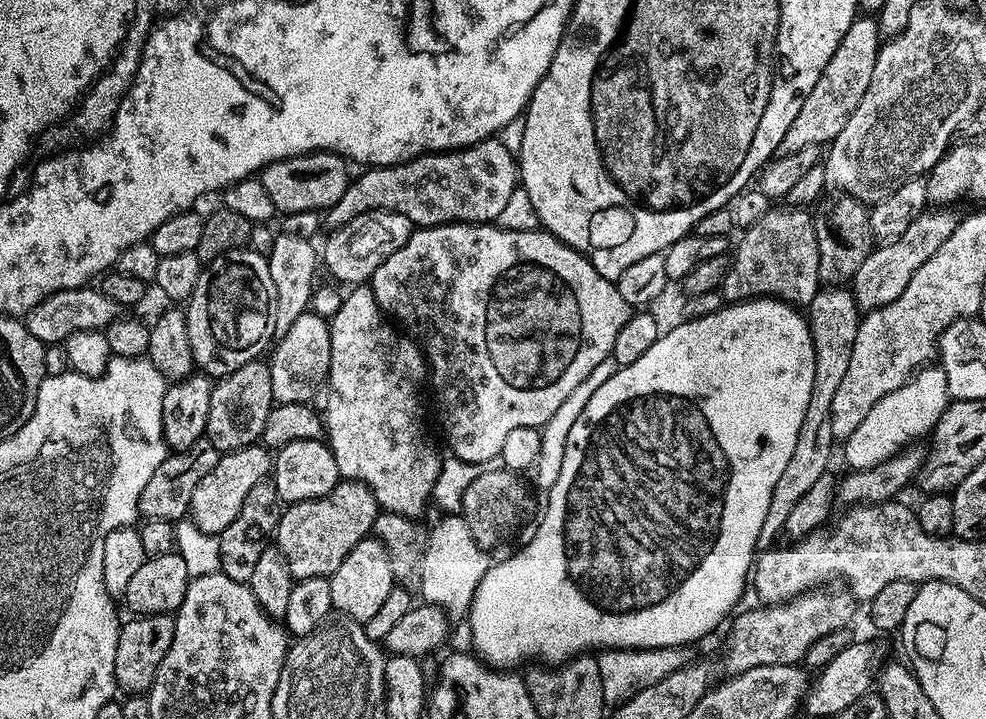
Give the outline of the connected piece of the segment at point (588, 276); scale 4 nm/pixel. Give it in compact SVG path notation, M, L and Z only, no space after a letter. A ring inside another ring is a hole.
M496 222L487 224L439 224L433 228L416 228L412 233L412 237L406 242L406 246L402 246L402 250L394 250L394 254L390 254L390 258L386 258L386 262L382 262L382 266L378 266L378 270L374 270L370 287L381 312L391 317L405 333L411 334L422 341L422 351L426 357L426 368L430 373L430 388L432 384L432 392L436 395L436 416L440 419L441 426L444 427L445 438L452 443L451 455L461 459L462 462L479 464L481 466L487 465L487 460L495 461L499 457L502 446L506 442L506 437L512 431L519 430L521 426L530 426L531 428L543 426L554 414L554 410L558 410L558 406L562 406L562 402L566 402L566 398L570 398L570 394L574 394L574 386L578 386L578 382L582 382L582 378L586 378L586 374L590 374L590 370L594 370L594 366L598 366L598 362L611 357L614 338L618 334L618 330L622 330L622 326L626 326L626 322L634 314L633 305L628 304L626 298L622 298L622 294L618 294L615 283L606 279L602 274L598 274L598 270L594 270L594 266L590 266L590 262L586 257L580 252L575 252L569 244L563 244L557 236L551 236L549 232L543 230L518 232L514 229L500 228Z

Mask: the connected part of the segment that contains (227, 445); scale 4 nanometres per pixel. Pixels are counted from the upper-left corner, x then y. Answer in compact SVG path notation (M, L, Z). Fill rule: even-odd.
M263 359L246 362L246 366L238 366L234 374L219 377L213 383L210 414L206 414L205 437L222 454L242 450L263 437L266 418L270 418L270 410L273 407L267 363Z

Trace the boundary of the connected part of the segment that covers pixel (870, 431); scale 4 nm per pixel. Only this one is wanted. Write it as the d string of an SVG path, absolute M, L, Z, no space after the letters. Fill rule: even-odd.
M939 366L921 367L901 388L886 394L886 398L878 398L878 402L874 402L870 414L866 414L866 419L856 427L854 434L843 441L844 460L849 464L847 467L852 470L873 468L886 462L903 448L920 442L923 436L925 439L936 427L938 418L942 418L949 403L946 370Z

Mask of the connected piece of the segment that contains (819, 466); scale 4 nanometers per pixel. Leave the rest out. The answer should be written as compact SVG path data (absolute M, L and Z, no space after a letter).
M824 286L814 294L806 306L808 329L814 346L814 390L810 390L810 406L806 406L806 418L802 418L802 430L798 430L798 442L794 445L794 454L778 478L778 491L770 498L770 510L766 522L762 522L757 549L767 550L773 547L776 535L784 532L786 518L794 511L801 492L810 490L818 478L828 471L832 460L834 437L830 426L830 414L834 406L834 394L842 383L846 369L850 366L850 353L854 351L854 338L858 338L862 313L856 304L856 297L844 286Z

